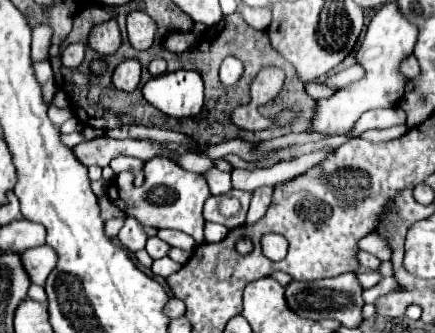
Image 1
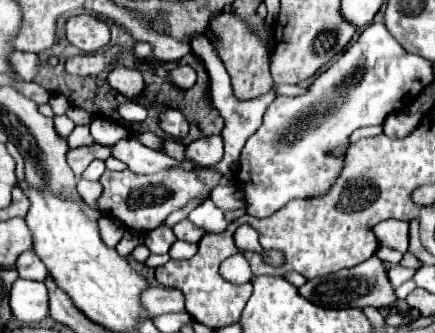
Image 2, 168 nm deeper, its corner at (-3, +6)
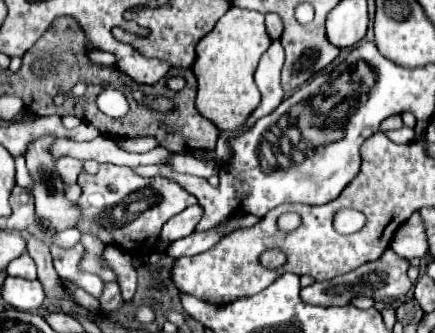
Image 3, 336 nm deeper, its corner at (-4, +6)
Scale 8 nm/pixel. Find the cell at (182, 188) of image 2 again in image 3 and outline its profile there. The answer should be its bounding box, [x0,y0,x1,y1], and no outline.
[75,165,197,259]

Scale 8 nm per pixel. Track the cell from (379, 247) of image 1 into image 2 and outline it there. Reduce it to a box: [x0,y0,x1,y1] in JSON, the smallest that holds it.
[374,219,408,253]

